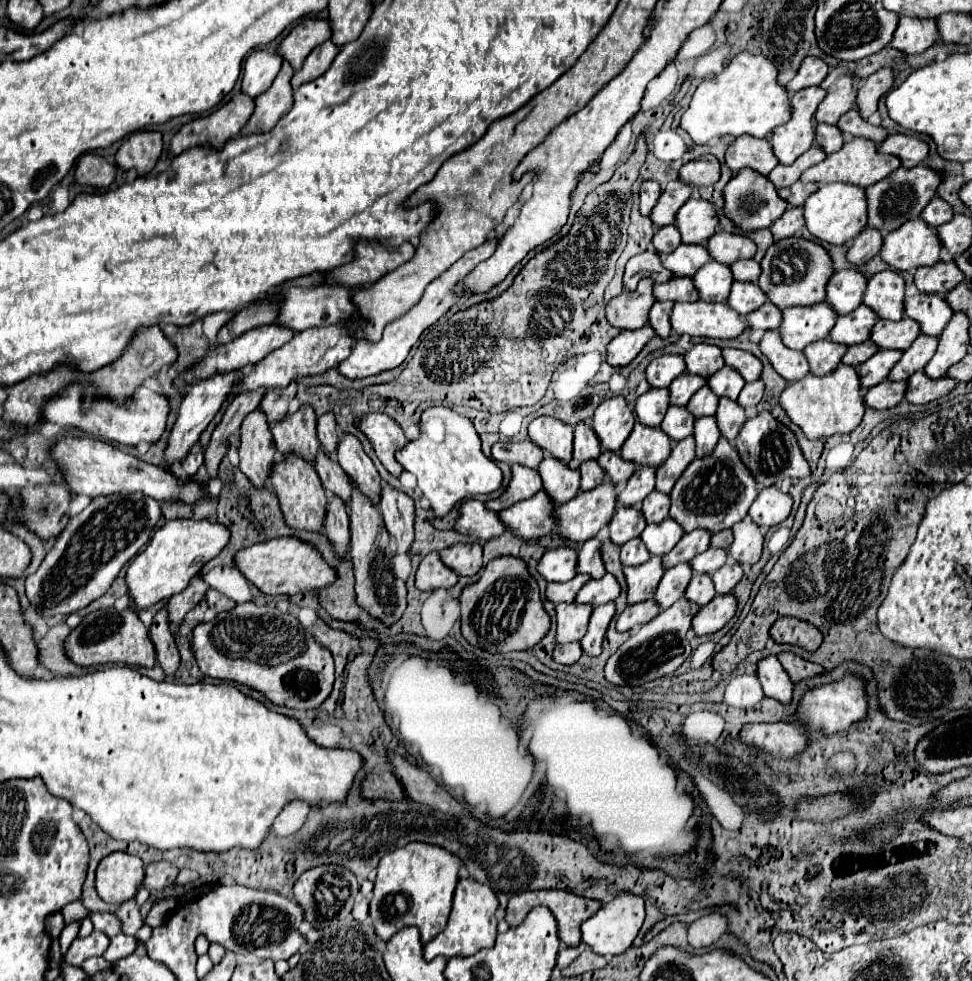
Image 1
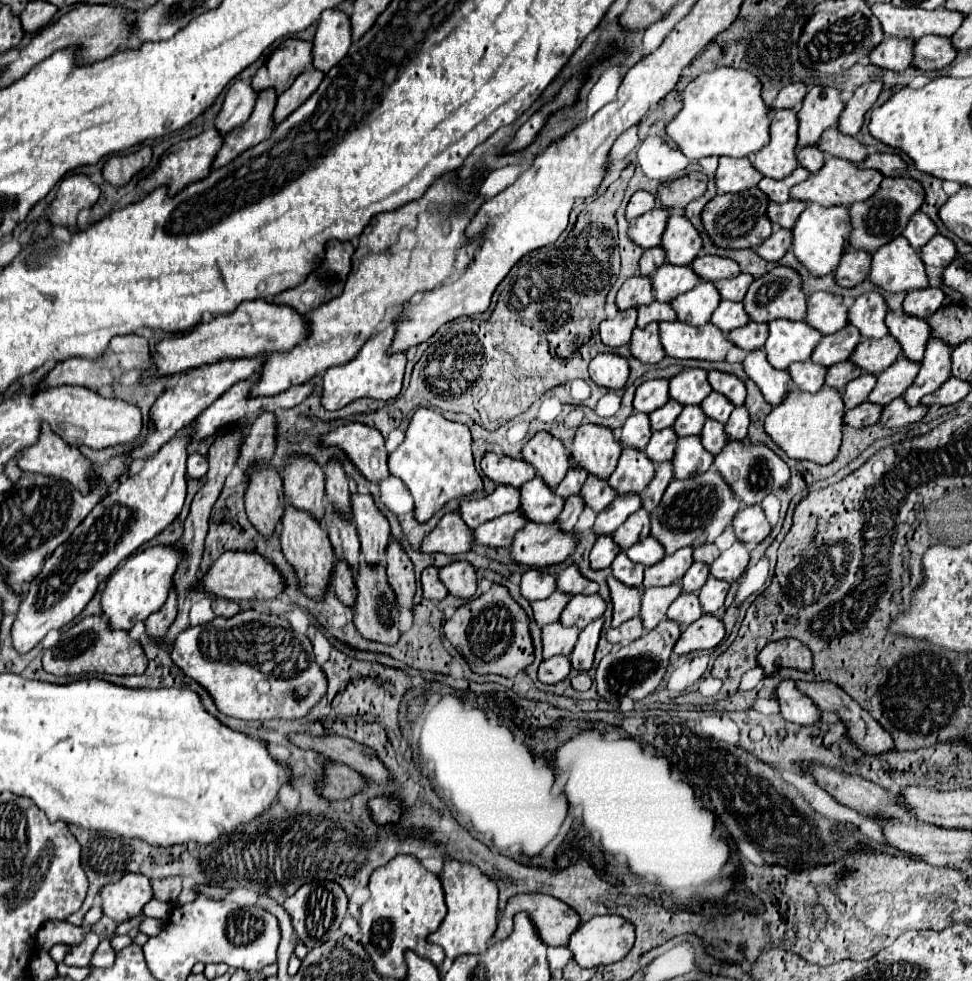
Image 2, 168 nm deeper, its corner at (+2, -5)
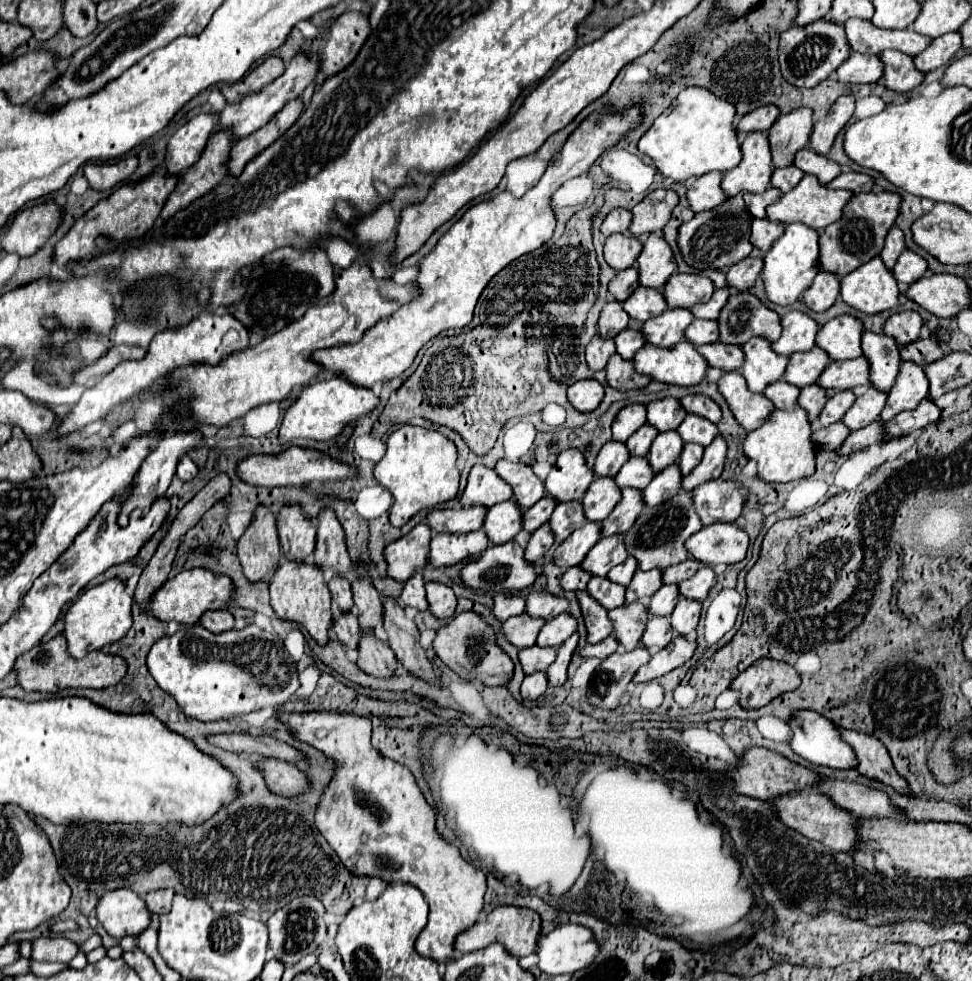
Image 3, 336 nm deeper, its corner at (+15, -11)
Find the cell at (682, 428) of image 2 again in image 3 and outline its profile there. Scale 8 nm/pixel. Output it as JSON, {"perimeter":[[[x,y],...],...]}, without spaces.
{"perimeter":[[[677,431],[659,433],[647,455],[649,465],[653,467],[653,473],[661,473],[665,467],[673,465],[681,455],[681,447],[683,447],[683,441],[677,435]]]}

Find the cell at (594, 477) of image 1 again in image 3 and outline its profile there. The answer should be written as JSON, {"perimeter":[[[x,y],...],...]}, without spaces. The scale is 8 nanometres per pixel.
{"perimeter":[[[545,523],[545,525],[539,527],[539,529],[533,533],[533,537],[529,539],[529,545],[525,547],[525,559],[527,559],[529,563],[535,563],[537,559],[541,559],[541,557],[549,551],[551,545],[553,545],[553,535],[551,535],[551,531],[549,531],[549,525]]]}

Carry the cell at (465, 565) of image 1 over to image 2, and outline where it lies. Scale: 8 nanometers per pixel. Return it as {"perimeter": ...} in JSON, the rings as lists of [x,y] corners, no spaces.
{"perimeter":[[[454,561],[442,567],[440,581],[452,595],[472,597],[476,593],[476,569],[468,561]]]}

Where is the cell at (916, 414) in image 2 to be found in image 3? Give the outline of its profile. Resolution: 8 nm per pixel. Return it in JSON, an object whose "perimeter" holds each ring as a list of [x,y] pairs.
{"perimeter":[[[875,421],[875,423],[871,423],[871,427],[863,427],[863,429],[859,429],[859,431],[853,431],[853,433],[843,441],[843,447],[839,447],[837,455],[847,457],[847,455],[851,455],[851,453],[855,453],[855,451],[861,451],[861,449],[867,449],[867,447],[871,447],[871,445],[875,445],[875,443],[881,443],[883,427],[879,427],[879,425],[883,425],[883,423],[881,423],[881,421]]]}

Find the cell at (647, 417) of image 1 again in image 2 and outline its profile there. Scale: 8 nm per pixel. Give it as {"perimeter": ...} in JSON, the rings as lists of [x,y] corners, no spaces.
{"perimeter":[[[632,413],[620,433],[620,441],[624,445],[636,447],[636,449],[646,449],[648,441],[650,441],[650,419],[646,413]]]}

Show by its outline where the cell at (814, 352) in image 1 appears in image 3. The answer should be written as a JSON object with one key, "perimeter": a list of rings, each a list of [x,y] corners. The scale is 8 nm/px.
{"perimeter":[[[777,381],[777,383],[771,383],[763,395],[777,407],[777,409],[793,409],[795,403],[797,403],[797,395],[799,395],[799,389],[797,387],[791,387],[789,383],[785,381]]]}

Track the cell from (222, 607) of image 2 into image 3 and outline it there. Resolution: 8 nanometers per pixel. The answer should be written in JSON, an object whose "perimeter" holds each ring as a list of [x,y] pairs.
{"perimeter":[[[217,609],[217,611],[207,611],[199,623],[209,629],[211,633],[223,633],[223,631],[231,631],[235,625],[233,615],[227,609]]]}

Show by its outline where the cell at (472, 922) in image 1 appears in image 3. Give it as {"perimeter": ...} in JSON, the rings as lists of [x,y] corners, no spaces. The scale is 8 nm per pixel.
{"perimeter":[[[317,711],[317,713],[279,713],[277,719],[287,725],[289,735],[293,735],[301,743],[315,747],[335,765],[333,779],[323,789],[323,795],[317,803],[315,827],[333,847],[341,863],[349,867],[349,873],[353,875],[381,877],[387,883],[401,881],[401,883],[411,883],[413,887],[417,887],[425,895],[425,901],[429,903],[431,911],[429,911],[429,923],[417,937],[415,949],[423,957],[431,957],[439,963],[451,957],[455,937],[461,931],[469,929],[477,921],[479,911],[483,909],[483,895],[485,895],[487,883],[485,883],[483,871],[467,863],[461,857],[459,849],[447,843],[447,839],[443,839],[437,833],[435,809],[425,801],[419,785],[415,783],[413,773],[399,763],[385,759],[371,745],[371,719],[367,717],[359,717],[355,713]]]}

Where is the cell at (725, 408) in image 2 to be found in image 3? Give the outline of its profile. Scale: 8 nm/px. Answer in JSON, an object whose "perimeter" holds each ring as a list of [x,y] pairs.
{"perimeter":[[[687,415],[685,421],[677,427],[677,433],[683,439],[683,443],[697,443],[701,447],[709,447],[709,443],[713,443],[719,431],[715,423],[709,423],[699,415]]]}

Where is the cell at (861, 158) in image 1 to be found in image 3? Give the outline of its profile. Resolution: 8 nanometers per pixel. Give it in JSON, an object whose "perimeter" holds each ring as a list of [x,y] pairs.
{"perimeter":[[[805,175],[797,187],[793,187],[789,193],[781,195],[781,199],[773,205],[767,207],[767,219],[773,223],[803,223],[807,227],[813,227],[815,231],[825,229],[827,225],[831,225],[833,221],[837,221],[841,217],[841,209],[845,207],[845,203],[853,197],[851,191],[833,191],[827,189],[825,185],[821,185],[813,175]]]}

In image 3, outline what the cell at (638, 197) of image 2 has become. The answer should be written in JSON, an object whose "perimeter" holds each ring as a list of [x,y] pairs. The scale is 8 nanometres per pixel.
{"perimeter":[[[613,209],[605,217],[605,221],[601,223],[599,231],[601,231],[603,237],[609,237],[613,233],[625,233],[629,223],[631,223],[631,211],[627,211],[627,209]]]}

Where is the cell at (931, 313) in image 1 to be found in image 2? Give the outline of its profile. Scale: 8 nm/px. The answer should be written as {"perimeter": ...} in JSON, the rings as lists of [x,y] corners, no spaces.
{"perimeter":[[[890,311],[886,315],[886,325],[890,329],[890,335],[900,341],[904,357],[922,361],[926,341],[930,339],[930,327],[926,325],[926,321],[918,321],[918,317],[910,317],[906,313],[896,315],[894,311]]]}

